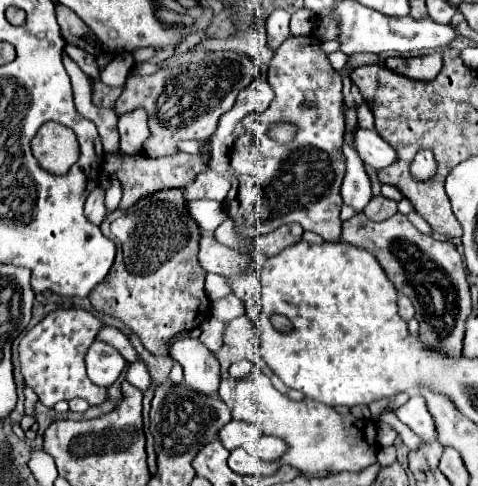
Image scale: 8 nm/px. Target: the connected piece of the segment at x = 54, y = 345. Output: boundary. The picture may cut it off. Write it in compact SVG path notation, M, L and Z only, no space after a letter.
M56 309L26 333L18 347L22 375L42 405L54 407L58 401L70 401L72 397L82 397L90 405L100 405L106 399L106 389L96 387L88 379L84 363L86 351L96 339L96 329L100 331L102 327L104 323L86 309Z

